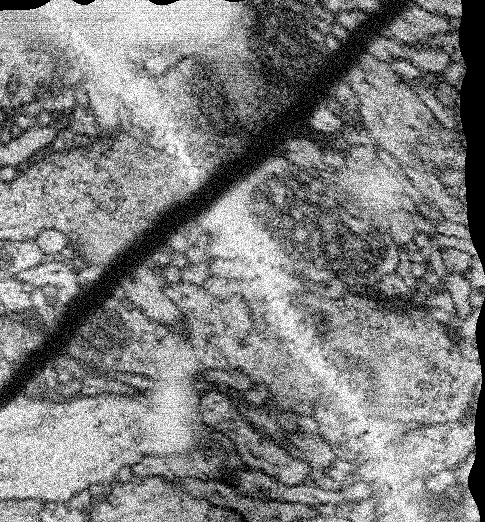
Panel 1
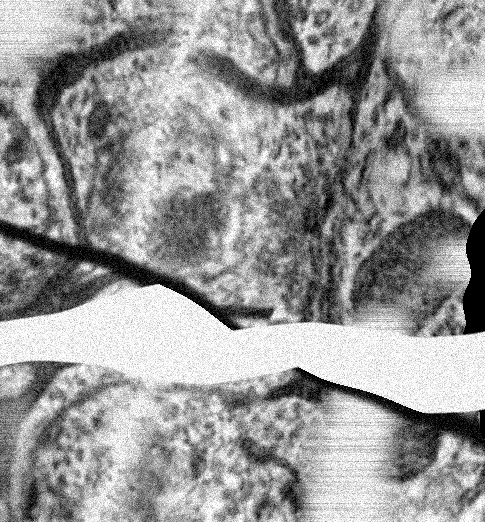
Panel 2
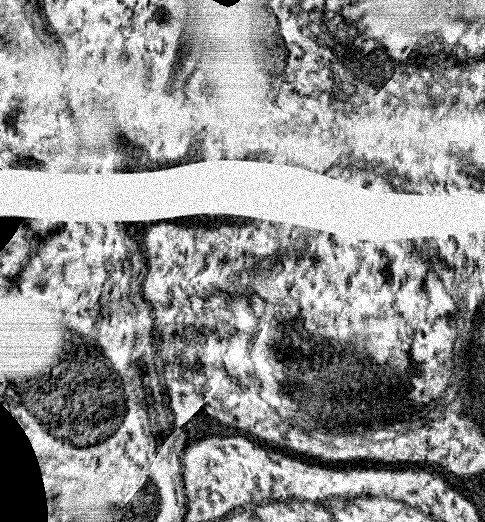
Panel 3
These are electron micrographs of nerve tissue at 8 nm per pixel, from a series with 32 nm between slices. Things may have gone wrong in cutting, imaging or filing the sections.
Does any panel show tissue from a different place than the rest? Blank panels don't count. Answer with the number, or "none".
1

